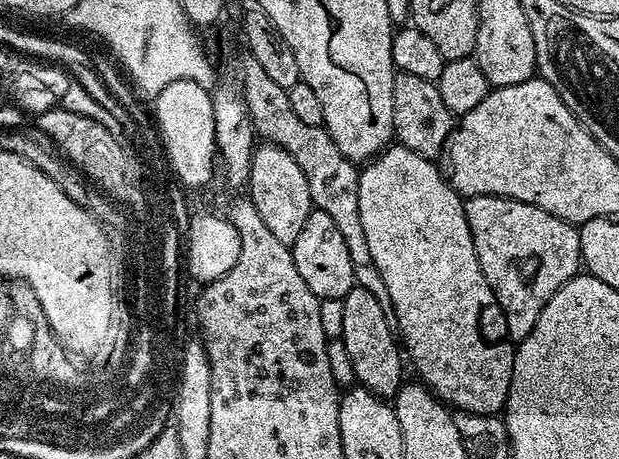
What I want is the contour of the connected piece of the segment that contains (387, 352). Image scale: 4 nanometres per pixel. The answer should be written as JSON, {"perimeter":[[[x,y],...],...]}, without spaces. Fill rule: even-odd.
{"perimeter":[[[356,287],[344,297],[341,306],[343,307],[343,331],[339,340],[347,347],[356,384],[360,388],[370,389],[382,399],[396,397],[403,384],[401,378],[403,353],[399,348],[398,338],[391,328],[387,310],[379,307],[379,299],[375,299],[371,291]]]}

